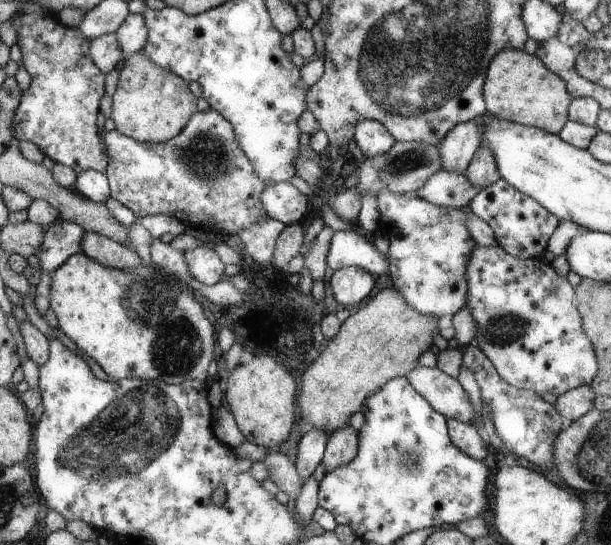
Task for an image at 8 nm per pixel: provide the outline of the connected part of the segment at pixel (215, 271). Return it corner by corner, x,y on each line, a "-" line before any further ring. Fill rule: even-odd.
210,247
185,250
183,257
191,275
205,285
215,285
225,277
225,264

